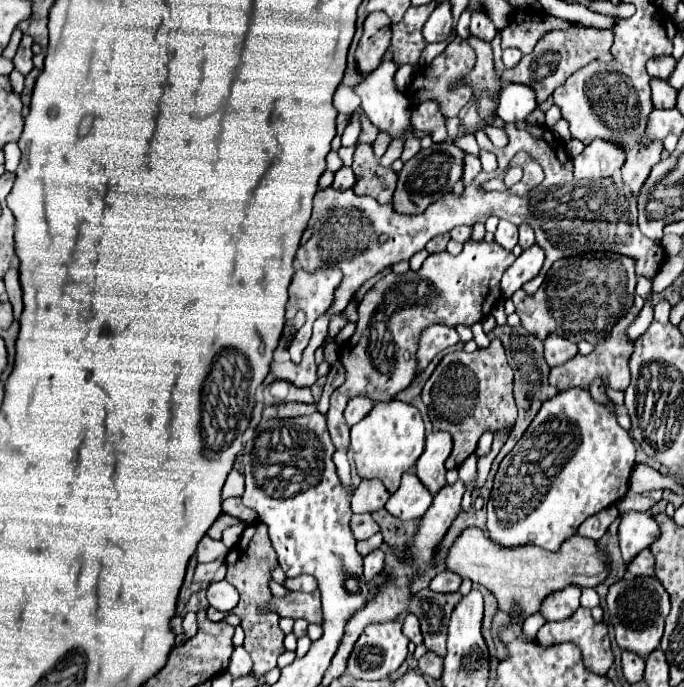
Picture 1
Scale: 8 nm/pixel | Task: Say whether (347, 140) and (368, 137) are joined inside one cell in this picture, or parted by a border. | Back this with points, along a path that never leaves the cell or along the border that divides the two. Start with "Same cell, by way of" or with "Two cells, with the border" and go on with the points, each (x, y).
Two cells, with the border (358, 142), (358, 137), (362, 132), (361, 117), (359, 111)

